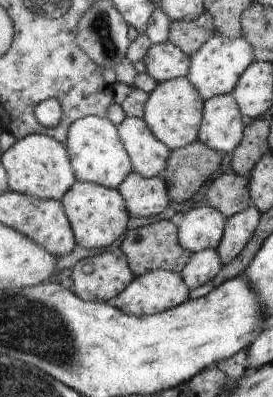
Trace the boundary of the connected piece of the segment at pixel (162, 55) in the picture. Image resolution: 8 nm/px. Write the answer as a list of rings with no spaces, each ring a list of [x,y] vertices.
[[[167,41],[163,44],[152,44],[142,61],[146,73],[158,83],[186,77],[191,57],[183,54],[180,48]]]

